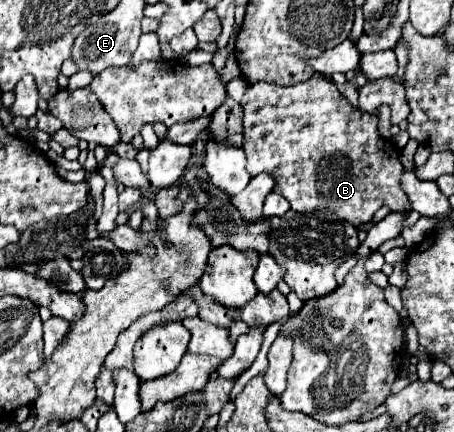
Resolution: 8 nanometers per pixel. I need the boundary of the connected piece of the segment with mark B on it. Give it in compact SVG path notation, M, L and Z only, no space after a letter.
M315 75L313 79L291 87L265 81L253 83L243 95L241 107L245 109L243 151L247 155L247 171L251 175L257 175L261 171L275 175L275 191L291 203L293 211L331 211L341 219L349 221L351 225L359 227L363 223L369 223L379 207L387 205L393 211L401 211L407 203L407 195L401 189L403 165L397 145L389 139L383 139L377 131L379 119L373 113L363 113L361 109L353 107L337 91L331 79Z

